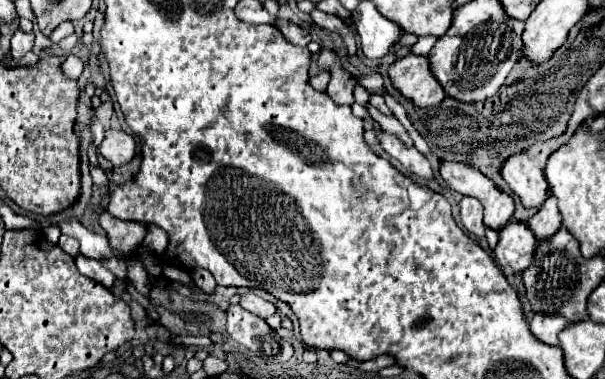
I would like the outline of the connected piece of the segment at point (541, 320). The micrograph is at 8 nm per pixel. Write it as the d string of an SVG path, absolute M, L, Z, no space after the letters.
M536 313L534 319L530 321L530 331L534 337L538 337L542 343L548 345L558 345L558 333L568 325L568 321L560 315L544 315Z

